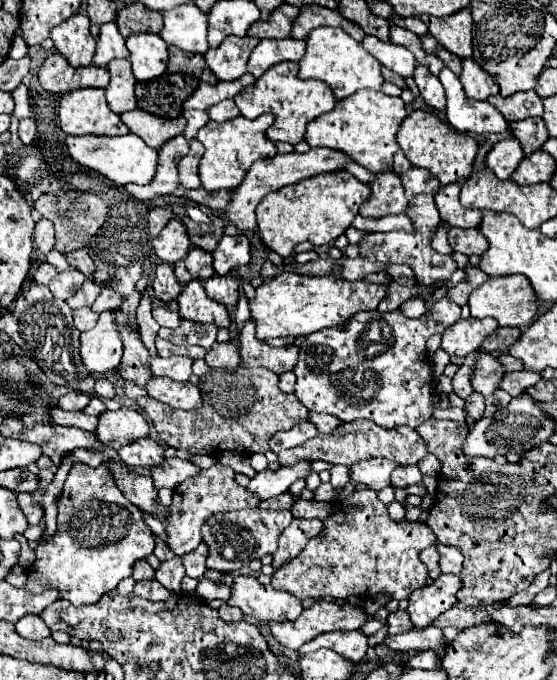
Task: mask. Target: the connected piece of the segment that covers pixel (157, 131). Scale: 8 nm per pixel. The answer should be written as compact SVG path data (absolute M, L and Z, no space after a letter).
M142 109L122 113L120 119L130 129L130 133L138 135L152 149L160 149L168 139L182 135L186 127L186 119L182 115L176 119L164 119L164 117L150 115Z

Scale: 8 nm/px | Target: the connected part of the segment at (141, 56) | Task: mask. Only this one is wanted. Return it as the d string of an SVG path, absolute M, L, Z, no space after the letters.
M130 35L126 45L130 51L130 63L136 81L152 81L166 71L168 45L160 35Z

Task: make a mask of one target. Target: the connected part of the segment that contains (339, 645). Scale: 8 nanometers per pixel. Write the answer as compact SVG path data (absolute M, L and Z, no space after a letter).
M350 631L350 633L322 633L318 637L314 637L314 641L308 641L306 645L302 645L298 649L298 655L306 655L312 651L318 651L320 647L332 649L336 653L340 653L342 657L350 657L354 663L360 663L366 655L368 643L366 643L366 635L360 631Z

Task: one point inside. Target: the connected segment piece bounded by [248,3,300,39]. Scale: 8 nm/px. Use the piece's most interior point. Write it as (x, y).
(281, 21)

